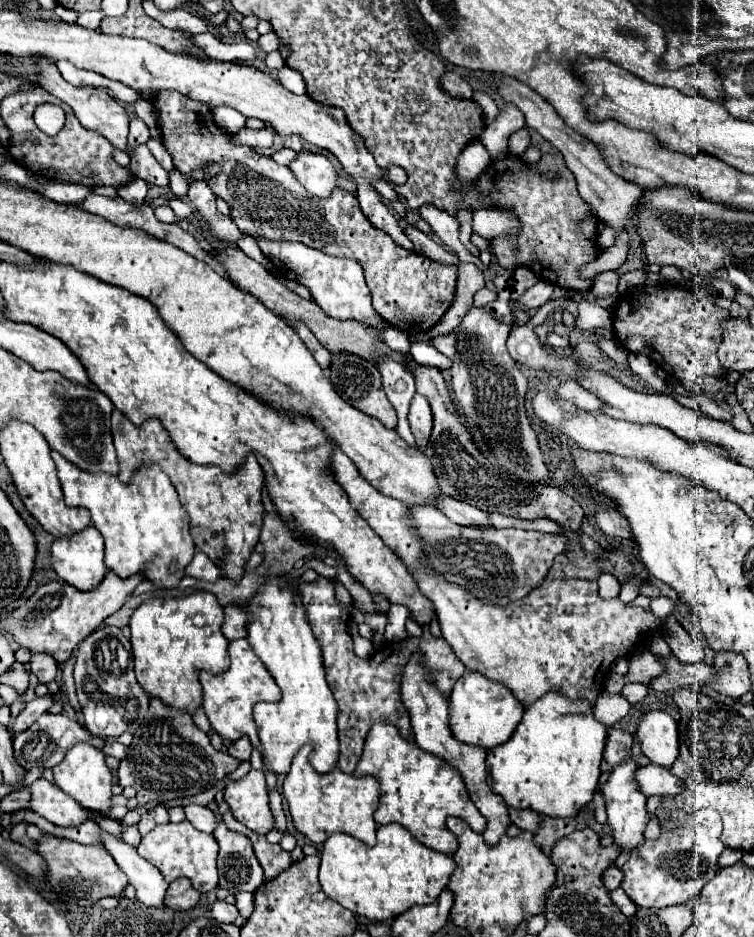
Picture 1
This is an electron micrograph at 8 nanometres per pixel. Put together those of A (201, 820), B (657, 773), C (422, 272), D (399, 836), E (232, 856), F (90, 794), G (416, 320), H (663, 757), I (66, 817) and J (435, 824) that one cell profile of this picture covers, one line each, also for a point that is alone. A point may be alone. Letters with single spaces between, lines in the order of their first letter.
A
B
C G
D
E
F
H
I
J

